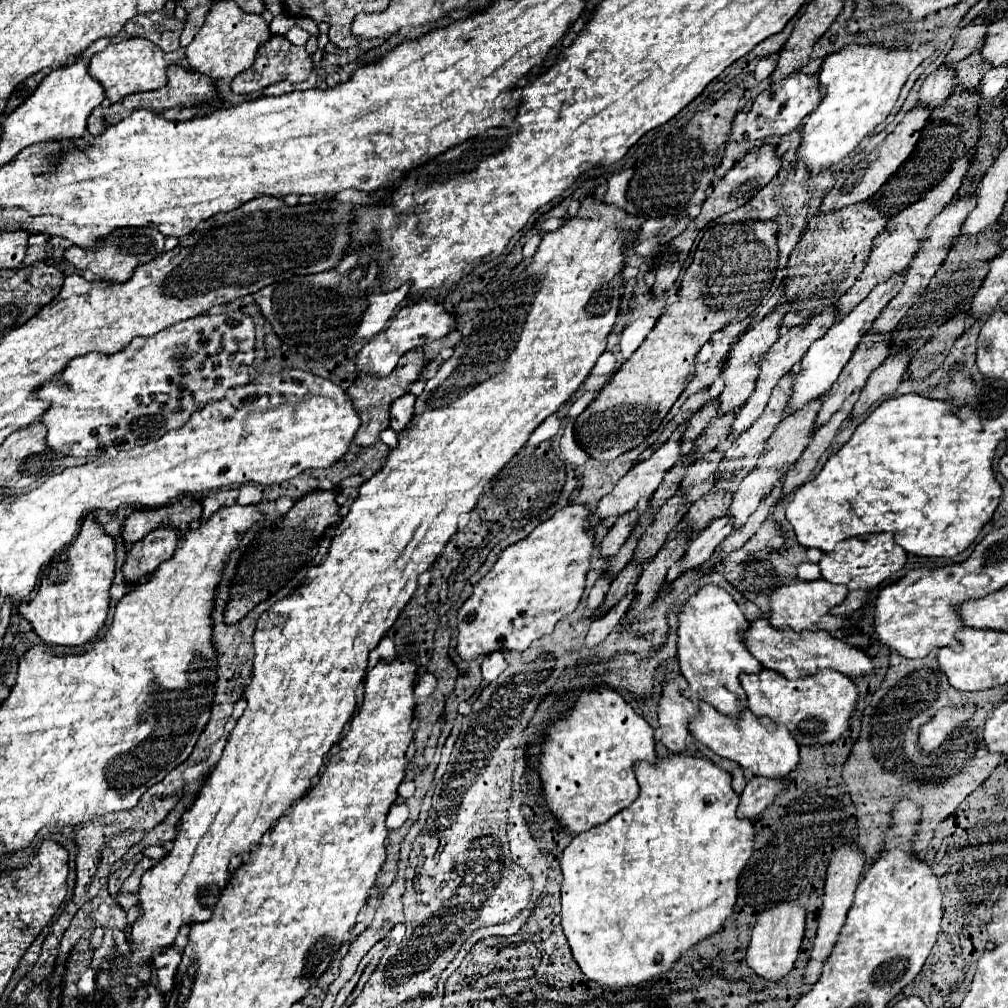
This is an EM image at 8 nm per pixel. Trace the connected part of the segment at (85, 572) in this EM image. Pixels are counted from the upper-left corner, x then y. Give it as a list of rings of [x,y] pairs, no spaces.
[[[89,514],[81,526],[79,536],[69,544],[67,550],[61,550],[51,564],[43,570],[41,586],[37,596],[31,602],[23,602],[17,606],[19,614],[27,618],[39,638],[43,638],[49,644],[61,644],[61,646],[83,646],[89,642],[97,630],[103,626],[107,612],[109,612],[109,588],[113,584],[115,576],[115,540],[101,528],[101,524],[95,520],[93,514]]]

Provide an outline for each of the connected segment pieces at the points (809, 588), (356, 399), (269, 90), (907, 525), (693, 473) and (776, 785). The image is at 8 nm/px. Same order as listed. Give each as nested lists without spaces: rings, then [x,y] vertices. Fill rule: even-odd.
[[[785,578],[777,590],[771,594],[771,608],[769,608],[769,624],[775,628],[783,629],[789,626],[795,632],[801,630],[827,630],[829,634],[835,634],[843,624],[845,618],[829,616],[829,608],[841,604],[847,596],[847,588],[839,584],[831,584],[823,578],[803,582],[799,578]]]
[[[417,348],[417,350],[411,350],[411,352],[403,354],[401,360],[399,360],[399,364],[397,364],[397,368],[395,368],[389,376],[379,378],[379,376],[365,374],[365,376],[359,376],[359,378],[347,388],[347,394],[351,396],[351,400],[353,400],[355,408],[357,408],[357,412],[361,414],[361,422],[363,422],[361,428],[357,430],[357,434],[355,434],[355,440],[353,440],[355,444],[371,446],[371,444],[375,444],[375,442],[379,440],[379,434],[389,428],[389,418],[391,418],[389,408],[391,408],[393,400],[397,400],[397,398],[401,398],[403,394],[409,392],[411,384],[413,384],[413,382],[419,378],[419,374],[423,372],[423,366],[425,366],[423,348]]]
[[[283,80],[283,82],[275,82],[275,84],[267,86],[263,90],[263,96],[281,96],[281,94],[287,94],[287,92],[293,92],[293,90],[295,90],[295,86],[291,82]]]
[[[901,394],[901,396],[891,396],[887,398],[881,406],[877,406],[865,422],[861,422],[857,426],[857,430],[853,432],[851,440],[847,444],[843,444],[841,450],[837,450],[835,454],[829,456],[829,460],[825,462],[823,470],[811,480],[805,482],[803,486],[799,486],[793,494],[793,498],[789,500],[787,506],[787,520],[791,522],[795,534],[797,534],[797,542],[805,548],[819,548],[821,552],[831,552],[835,548],[837,542],[853,538],[853,536],[861,536],[861,534],[871,534],[871,532],[891,532],[897,540],[897,544],[907,552],[907,554],[915,554],[915,556],[929,556],[929,558],[937,558],[937,556],[945,556],[945,558],[953,558],[957,554],[961,554],[963,550],[967,550],[975,538],[979,536],[979,530],[993,518],[993,512],[999,504],[1001,498],[1001,486],[995,480],[993,474],[993,454],[998,444],[1006,440],[1001,436],[1001,432],[989,432],[983,430],[983,424],[979,422],[961,422],[957,418],[957,414],[951,414],[951,406],[943,400],[931,400],[919,394]]]
[[[713,450],[713,452],[705,454],[705,456],[701,456],[699,460],[695,460],[687,468],[687,474],[685,474],[685,478],[681,482],[681,488],[679,488],[687,502],[695,502],[697,498],[701,498],[703,494],[713,490],[717,464],[721,460],[723,460],[723,452],[721,450]]]
[[[753,778],[747,782],[745,792],[741,794],[741,802],[737,808],[739,818],[753,820],[761,810],[769,806],[769,802],[775,800],[775,796],[785,790],[787,786],[783,780],[767,780],[767,778]]]

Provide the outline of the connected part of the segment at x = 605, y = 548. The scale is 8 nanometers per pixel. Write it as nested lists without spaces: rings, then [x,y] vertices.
[[[631,510],[631,512],[625,512],[623,516],[619,516],[619,520],[613,524],[613,528],[607,532],[605,540],[601,542],[601,554],[605,558],[611,558],[619,552],[619,548],[623,546],[623,542],[629,538],[633,526],[637,524],[637,510]]]

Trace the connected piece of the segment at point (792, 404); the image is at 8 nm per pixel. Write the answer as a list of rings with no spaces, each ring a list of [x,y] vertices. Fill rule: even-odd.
[[[903,272],[901,274],[893,274],[893,278],[877,284],[873,288],[873,292],[857,306],[851,310],[849,316],[841,318],[841,322],[835,322],[831,326],[831,330],[817,342],[811,344],[811,348],[807,350],[807,354],[803,356],[801,360],[801,372],[795,376],[795,386],[793,386],[793,392],[791,392],[791,400],[789,400],[789,408],[787,408],[787,414],[793,414],[795,410],[803,408],[807,402],[823,396],[831,386],[833,382],[839,378],[841,370],[845,368],[845,364],[849,362],[849,358],[853,356],[861,336],[865,336],[865,332],[873,326],[873,322],[877,320],[877,316],[881,314],[881,310],[889,304],[889,300],[901,290],[903,286]]]

